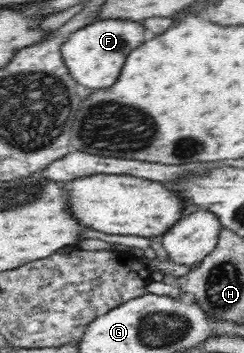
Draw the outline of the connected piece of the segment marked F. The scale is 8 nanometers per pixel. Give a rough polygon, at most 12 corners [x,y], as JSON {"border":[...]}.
{"border":[[104,19],[62,45],[70,75],[90,89],[114,85],[144,24]]}

